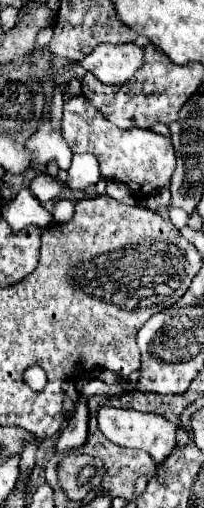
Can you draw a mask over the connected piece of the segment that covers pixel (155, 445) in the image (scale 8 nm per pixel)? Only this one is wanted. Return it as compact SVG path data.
M103 405L97 411L97 421L107 429L133 429L133 447L147 451L155 463L163 463L175 449L177 425L157 413Z

